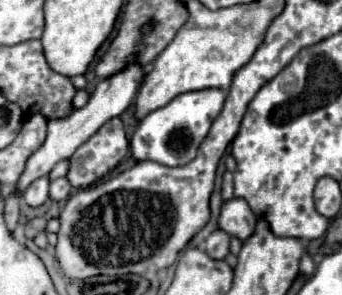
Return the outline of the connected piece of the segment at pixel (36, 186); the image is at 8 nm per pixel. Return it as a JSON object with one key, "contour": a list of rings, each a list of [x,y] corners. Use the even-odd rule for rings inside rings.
{"contour":[[[43,176],[43,178],[37,178],[29,188],[27,188],[27,192],[23,194],[23,200],[25,200],[25,204],[29,204],[29,206],[41,206],[41,204],[45,204],[47,200],[49,200],[49,180]]]}

